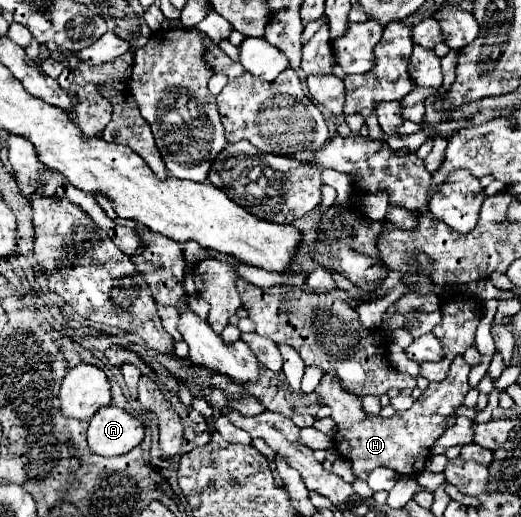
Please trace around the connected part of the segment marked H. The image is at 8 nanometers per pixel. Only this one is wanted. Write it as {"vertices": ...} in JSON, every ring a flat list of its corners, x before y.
{"vertices":[[457,356,445,380,431,382,425,394,419,400,415,400,409,410,395,412,391,418,369,416,363,410,361,398,357,394,349,394,347,390,343,390,335,374,323,374,315,394,319,398,319,404,325,404,333,410,331,418,335,420,337,426,335,448,343,458,351,462,353,472,361,480,367,480,371,470,379,466,391,468,401,476,415,476,425,468,425,460,429,456,431,444,447,430,445,420,453,416,459,406,463,406,463,398,469,392,469,384,467,384,469,370,471,366,463,360,463,356]]}

